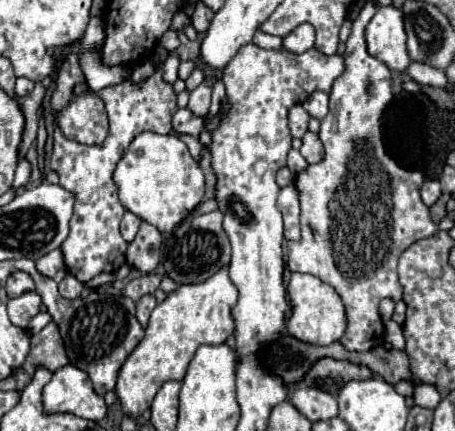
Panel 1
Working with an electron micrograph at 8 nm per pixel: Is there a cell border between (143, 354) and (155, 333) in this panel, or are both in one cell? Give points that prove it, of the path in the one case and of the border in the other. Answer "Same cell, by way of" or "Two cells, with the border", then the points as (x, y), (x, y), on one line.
Same cell, by way of (148, 342)

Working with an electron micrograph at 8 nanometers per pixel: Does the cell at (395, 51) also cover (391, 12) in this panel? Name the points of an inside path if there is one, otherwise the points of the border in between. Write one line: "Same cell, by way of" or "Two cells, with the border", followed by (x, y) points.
Same cell, by way of (395, 31)

